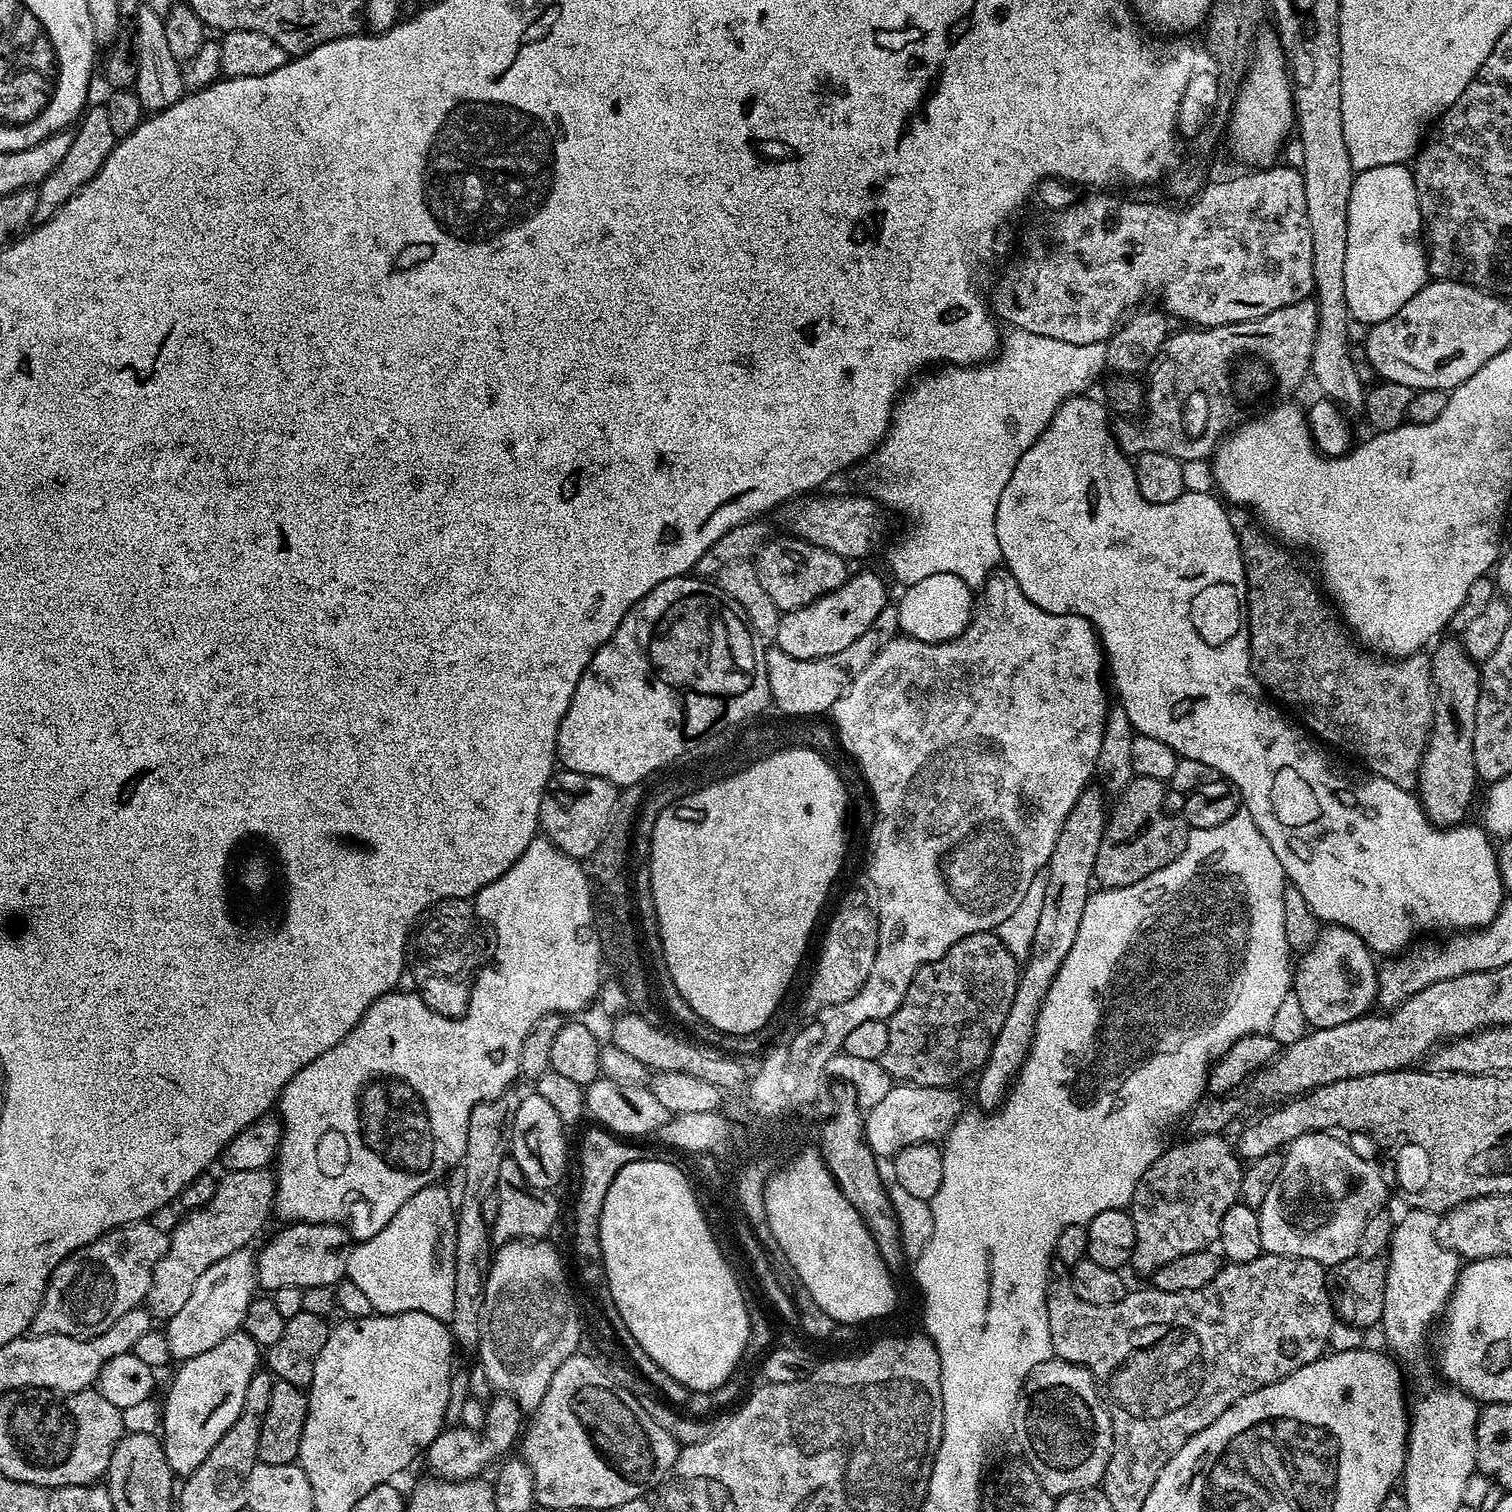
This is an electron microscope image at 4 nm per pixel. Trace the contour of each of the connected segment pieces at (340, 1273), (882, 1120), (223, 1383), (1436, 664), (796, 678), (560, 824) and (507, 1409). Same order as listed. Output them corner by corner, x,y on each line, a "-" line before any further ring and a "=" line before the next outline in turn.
292,1222
265,1246
257,1257
257,1283
269,1293
282,1286
332,1288
345,1279
350,1251
350,1234
339,1224
=
897,1083
878,1102
878,1106
867,1109
864,1122
864,1132
868,1135
868,1142
877,1157
895,1157
906,1146
911,1144
931,1144
943,1141
949,1130
960,1119
965,1111
960,1096
955,1087
927,1088
917,1084
=
241,1330
222,1338
218,1346
187,1357
181,1364
184,1365
168,1388
168,1397
162,1400
162,1441
170,1470
177,1477
186,1478
206,1462
206,1454
218,1446
218,1438
242,1414
250,1378
262,1364
262,1349
=
1441,639
1431,649
1432,733
1420,763
1418,801
1430,823
1437,828
1454,828
1465,823
1468,807
1476,794
1478,777
1474,762
1474,718
1480,693
1481,665
1466,654
1459,639
=
889,606
882,610
882,614
878,614
878,618
874,618
872,628
866,630
862,638
850,642
850,646
846,646
846,650
838,654
816,660
804,660
790,658
781,648
769,647
770,650
763,655
762,663
770,685
773,707
777,707
784,713
781,715
788,718
814,718
822,716
822,713
825,715
831,711
834,702
843,694
848,683
858,674
862,674
862,670
870,666
878,650
882,650
882,646
886,646
886,642
890,642
900,631
900,609
=
561,771
548,785
540,807
539,831
567,856
591,857
607,834
609,820
616,811
617,785
597,776
584,776
580,772
=
500,1394
495,1398
496,1401
488,1404
488,1424
482,1432
455,1426
456,1428
449,1427
438,1438
434,1438
426,1453
428,1468
432,1471
429,1473
433,1477
441,1480
475,1480
484,1474
488,1464
495,1465
505,1455
503,1452
515,1442
516,1435
520,1432
522,1410
506,1395

